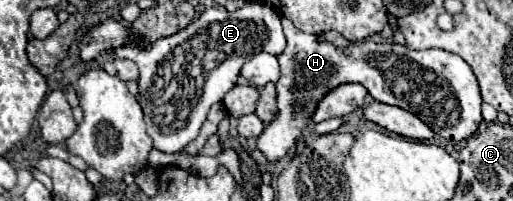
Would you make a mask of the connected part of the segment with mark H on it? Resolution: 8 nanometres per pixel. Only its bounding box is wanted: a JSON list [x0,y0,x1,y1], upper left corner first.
[258,16,480,160]

